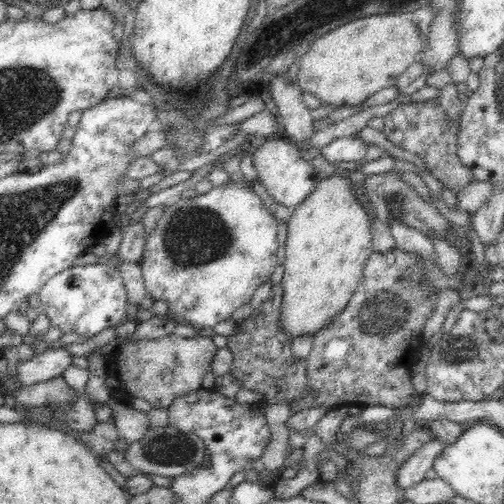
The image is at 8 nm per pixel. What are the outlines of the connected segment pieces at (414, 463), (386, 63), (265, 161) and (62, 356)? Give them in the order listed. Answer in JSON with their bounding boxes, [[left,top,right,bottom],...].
[[394,439,443,490],[297,14,423,108],[252,134,316,212],[15,348,71,386]]

